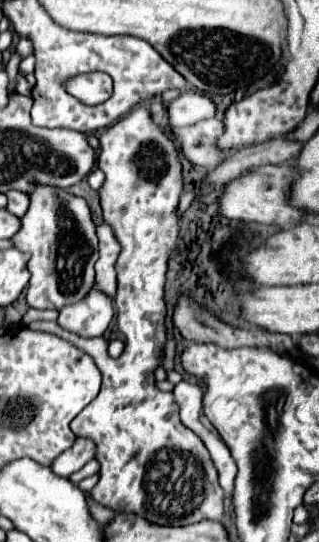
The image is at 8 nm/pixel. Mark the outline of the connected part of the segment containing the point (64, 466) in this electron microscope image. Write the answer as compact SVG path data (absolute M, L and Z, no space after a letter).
M76 438L74 446L66 452L62 452L54 462L52 462L52 472L58 476L68 478L70 474L78 472L88 460L94 458L94 442L88 438Z

